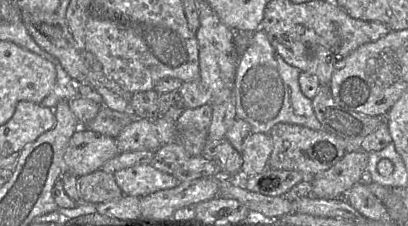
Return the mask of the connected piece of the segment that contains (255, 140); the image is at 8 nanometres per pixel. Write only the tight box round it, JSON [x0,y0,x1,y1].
[242,133,273,178]

